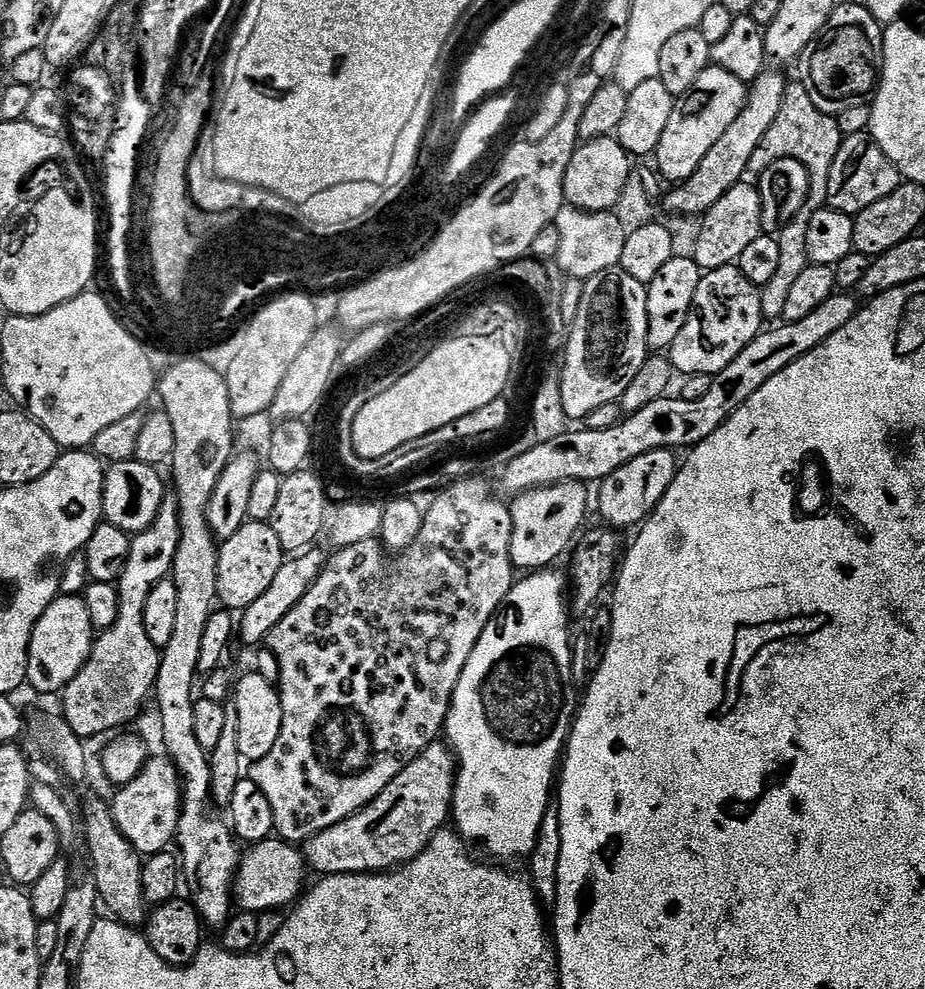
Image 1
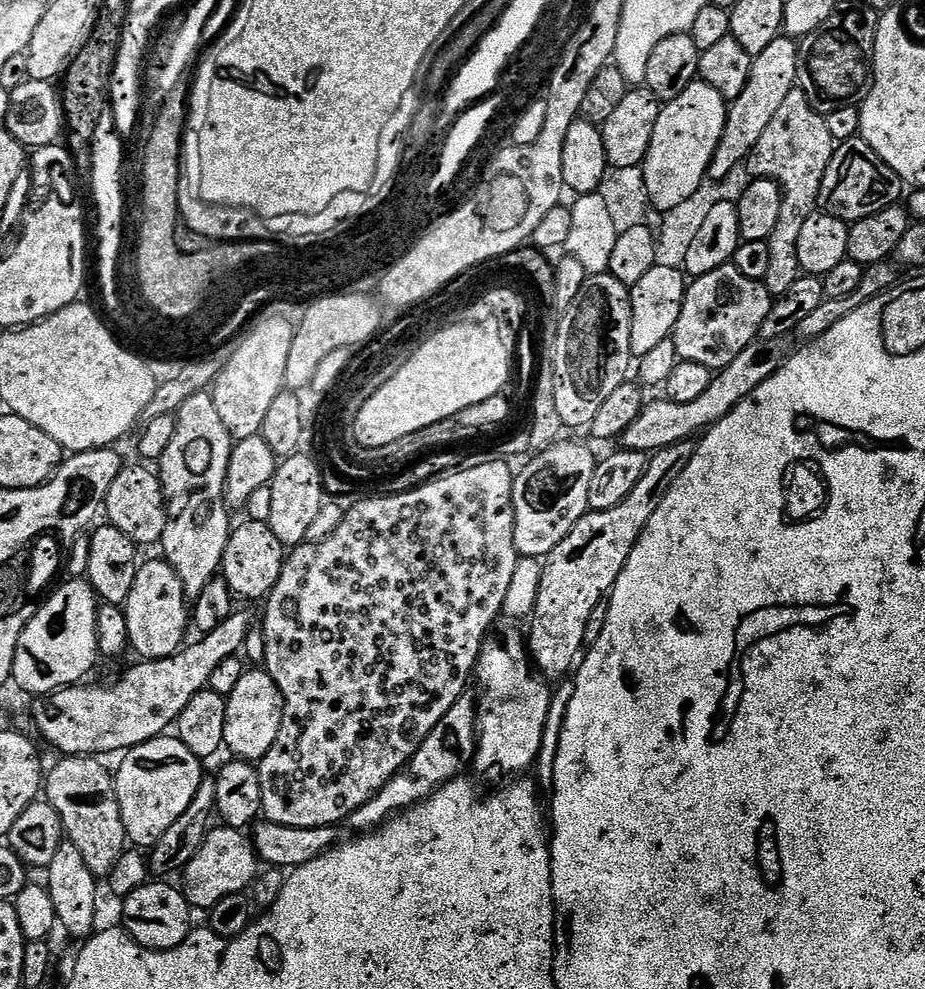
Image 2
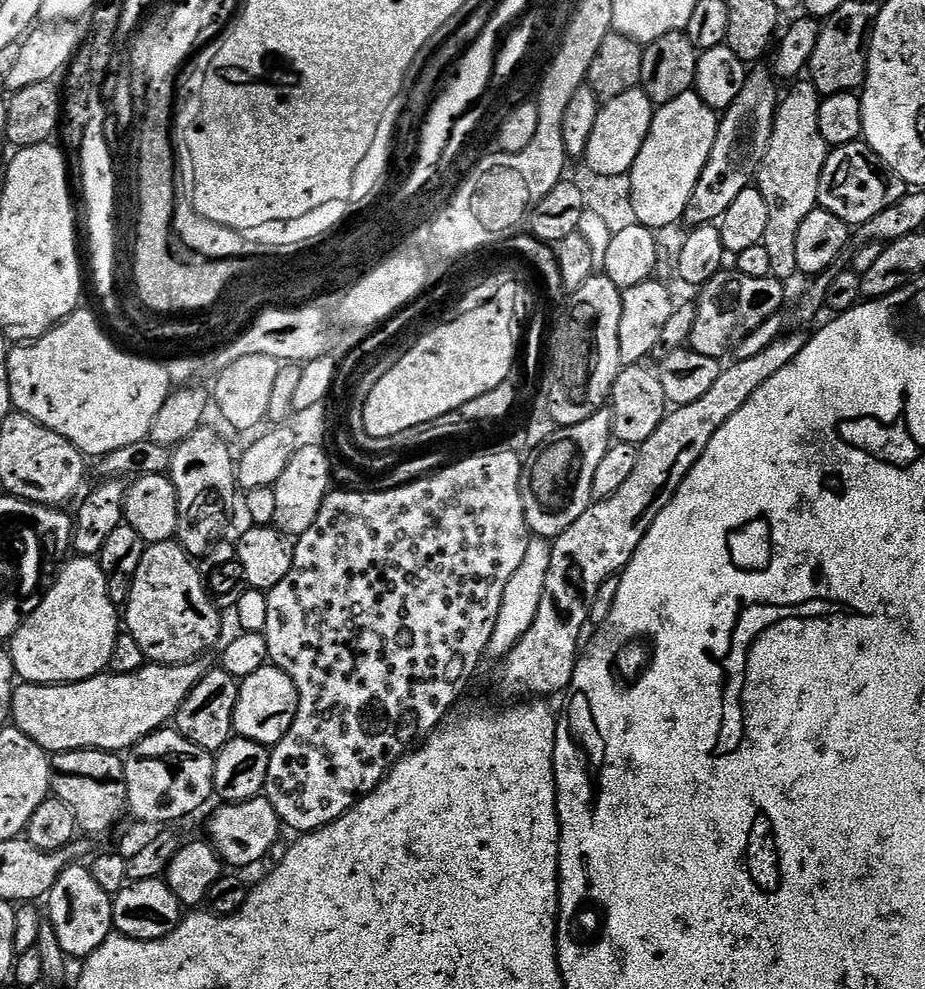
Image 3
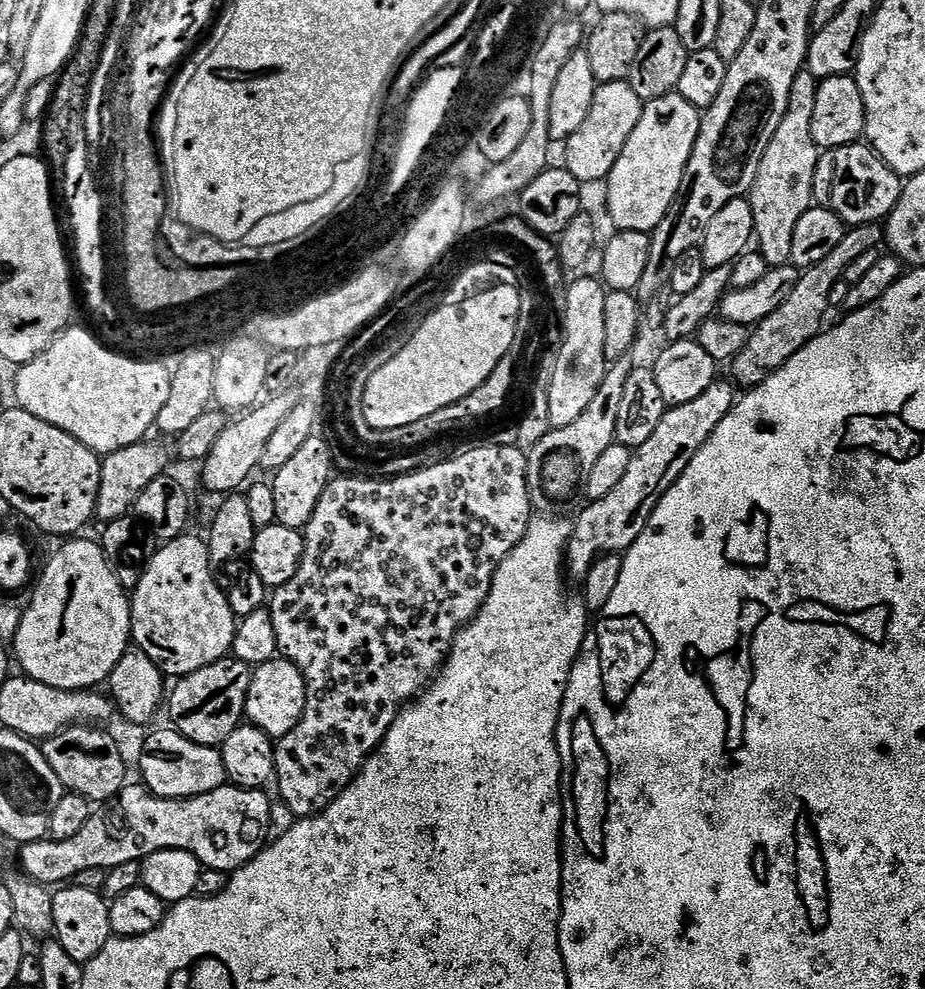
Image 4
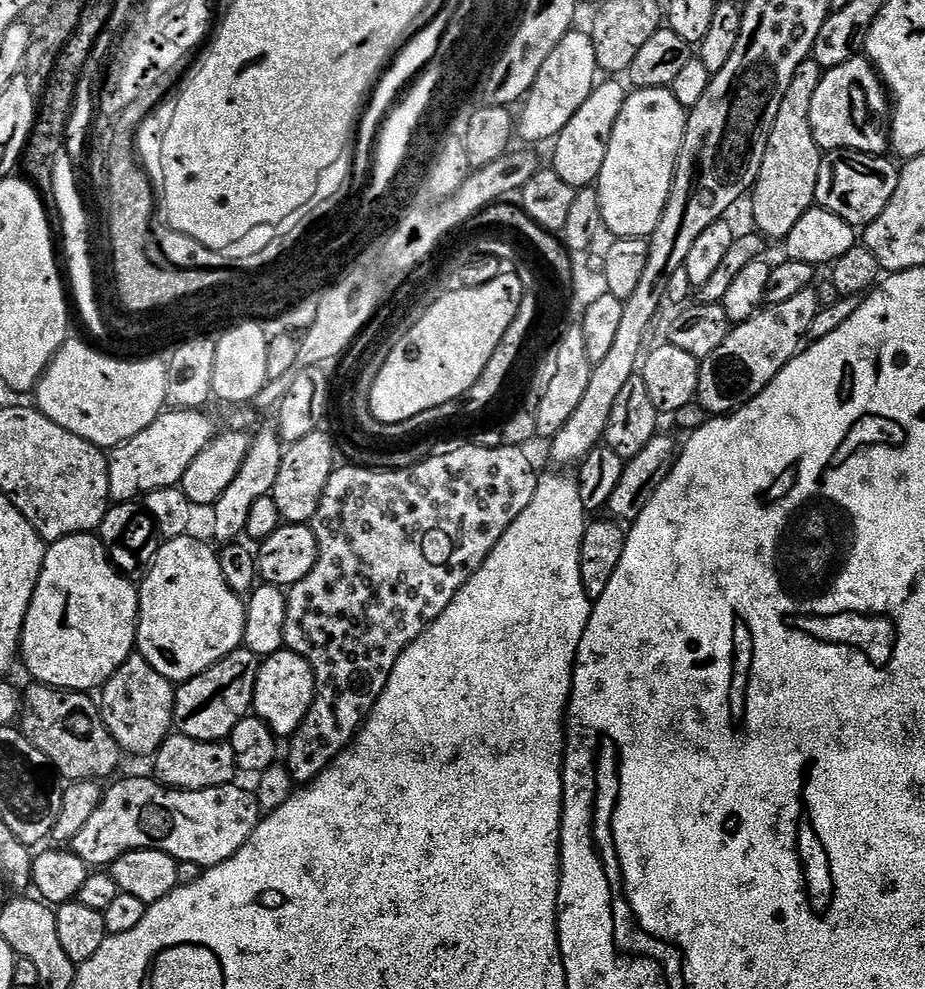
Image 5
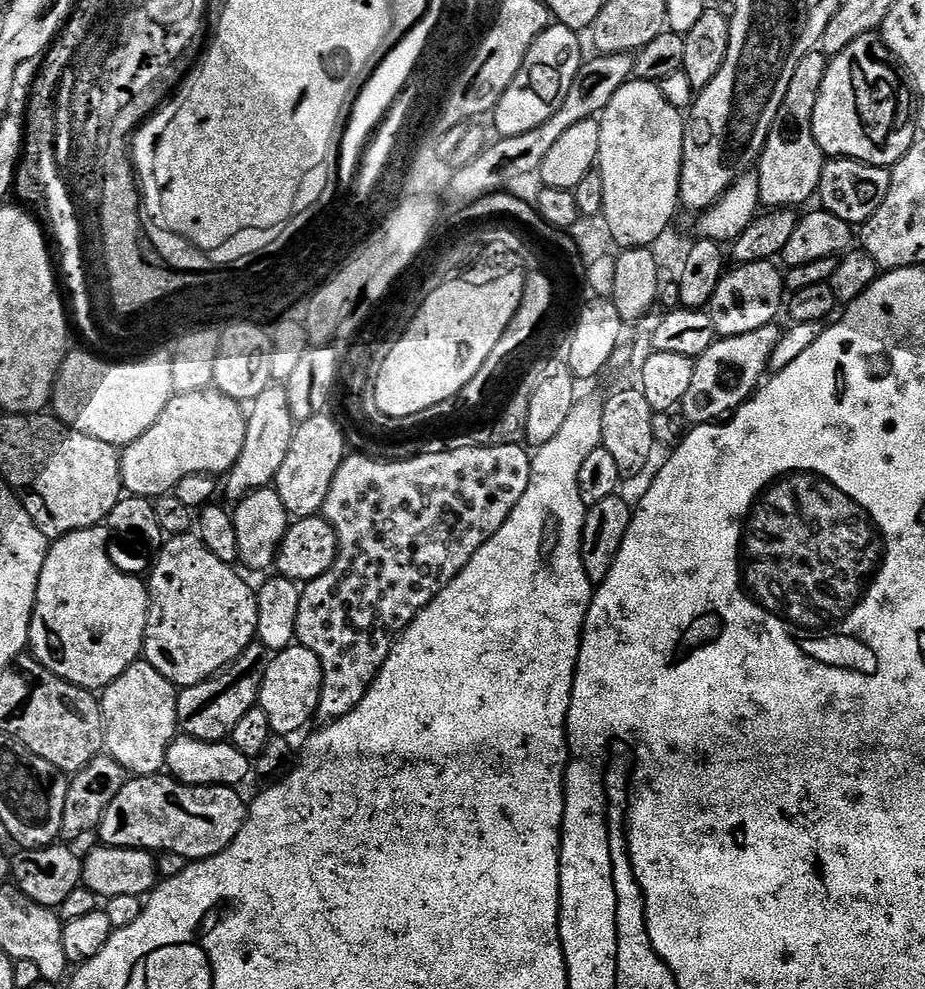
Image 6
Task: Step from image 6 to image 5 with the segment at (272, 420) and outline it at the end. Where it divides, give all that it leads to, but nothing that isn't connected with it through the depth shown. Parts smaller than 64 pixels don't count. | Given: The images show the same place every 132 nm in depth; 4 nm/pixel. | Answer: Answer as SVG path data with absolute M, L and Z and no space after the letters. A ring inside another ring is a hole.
M275 427L264 428L257 436L255 434L251 437L249 453L246 454L237 477L215 503L214 513L217 520L215 535L221 545L239 541L245 535L246 522L250 519L250 509L254 507L254 502L258 502L258 498L269 495L274 482L278 482L278 470L282 466L284 449L285 445Z

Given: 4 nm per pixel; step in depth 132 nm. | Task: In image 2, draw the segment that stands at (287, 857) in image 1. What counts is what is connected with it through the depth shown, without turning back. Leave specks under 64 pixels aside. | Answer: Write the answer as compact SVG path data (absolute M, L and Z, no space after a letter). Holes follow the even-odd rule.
M227 826L213 827L205 835L204 844L196 851L196 856L188 863L186 877L188 888L186 895L193 909L212 910L228 895L247 892L256 880L256 871L262 868L253 841L244 837L245 833L238 828Z

